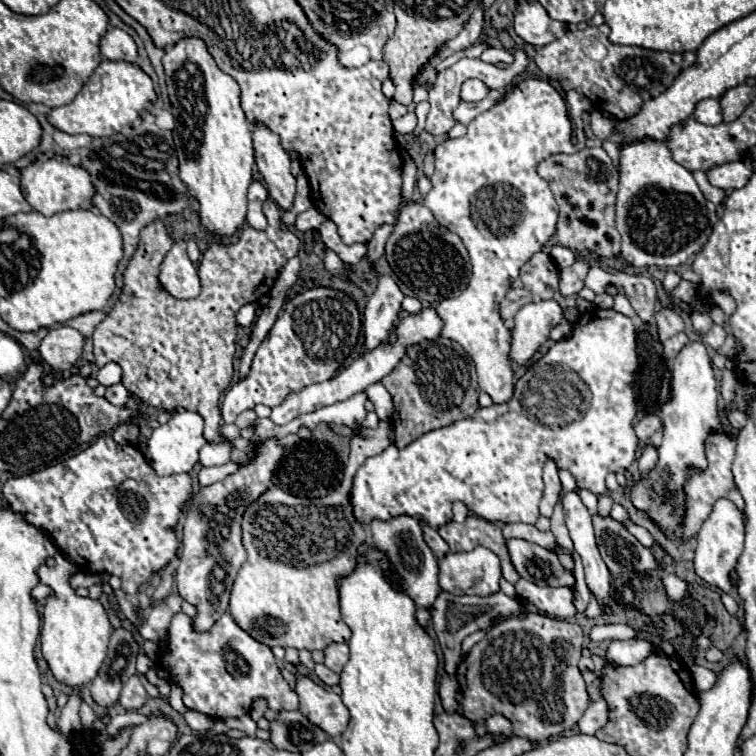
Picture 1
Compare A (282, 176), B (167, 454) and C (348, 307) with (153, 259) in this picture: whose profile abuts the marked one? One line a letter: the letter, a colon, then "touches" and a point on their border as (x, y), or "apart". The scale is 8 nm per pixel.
A: touches (275, 202)
B: touches (198, 414)
C: touches (220, 401)

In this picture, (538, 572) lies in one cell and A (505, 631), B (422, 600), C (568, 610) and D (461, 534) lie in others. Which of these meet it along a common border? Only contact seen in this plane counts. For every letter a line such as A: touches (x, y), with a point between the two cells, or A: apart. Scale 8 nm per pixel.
A: apart
B: apart
C: touches (545, 587)
D: touches (507, 547)

